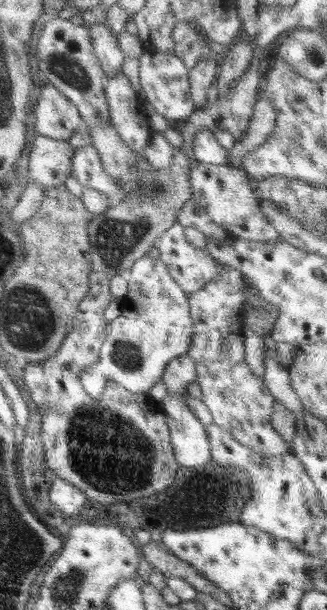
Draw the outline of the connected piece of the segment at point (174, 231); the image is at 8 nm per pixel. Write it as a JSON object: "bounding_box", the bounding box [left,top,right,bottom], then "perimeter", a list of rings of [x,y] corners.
{"bounding_box":[154,221,221,296],"perimeter":[[[176,221],[161,235],[154,247],[160,252],[158,259],[167,267],[172,279],[190,296],[200,291],[209,281],[219,279],[221,270],[219,262],[205,250],[188,243],[184,228]]]}

